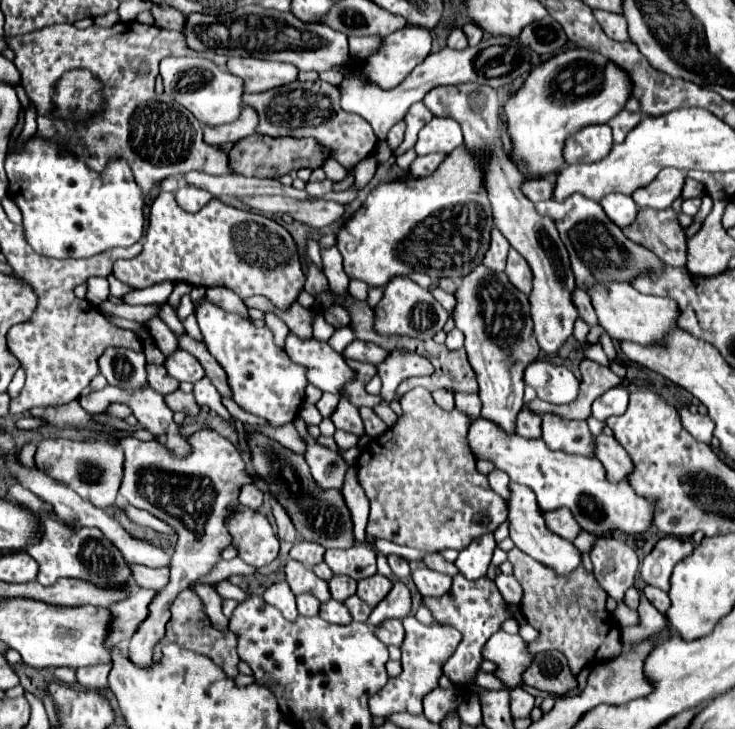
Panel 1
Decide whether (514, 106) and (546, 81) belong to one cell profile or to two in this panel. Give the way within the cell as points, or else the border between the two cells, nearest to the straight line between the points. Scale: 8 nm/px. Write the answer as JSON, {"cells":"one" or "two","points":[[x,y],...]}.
{"cells":"one","points":[[536,104]]}

